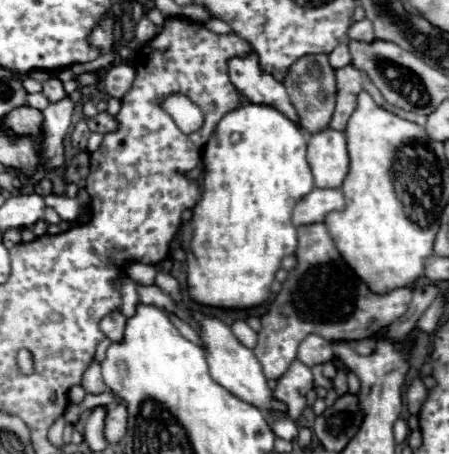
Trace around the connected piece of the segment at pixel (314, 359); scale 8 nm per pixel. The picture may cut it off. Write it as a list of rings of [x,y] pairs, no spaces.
[[[307,335],[307,337],[303,339],[303,343],[299,345],[297,359],[299,359],[301,363],[305,363],[307,367],[333,361],[331,343],[329,343],[327,339],[323,339],[323,337],[319,337],[319,335]]]

